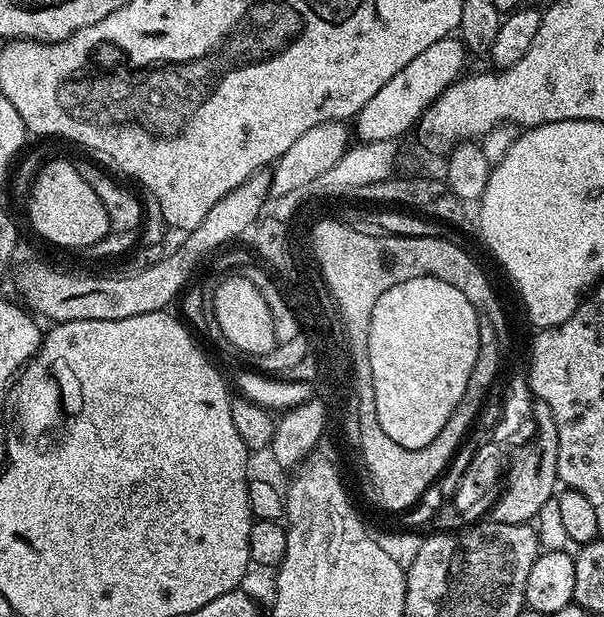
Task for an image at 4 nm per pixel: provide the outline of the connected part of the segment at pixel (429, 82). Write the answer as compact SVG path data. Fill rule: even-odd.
M451 35L432 43L412 63L406 64L364 107L360 107L357 117L353 118L352 129L359 142L378 140L392 140L397 142L406 132L417 126L418 120L424 115L424 111L436 98L445 91L449 85L454 84L463 76L468 58L468 50L457 36ZM358 132L358 133L357 133ZM359 137L359 139L358 139Z

